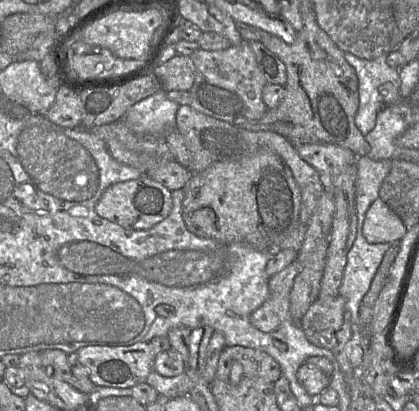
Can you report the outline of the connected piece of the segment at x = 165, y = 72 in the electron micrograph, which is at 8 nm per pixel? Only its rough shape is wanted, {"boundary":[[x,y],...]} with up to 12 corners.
{"boundary":[[177,54],[154,74],[165,91],[189,91],[195,66]]}

